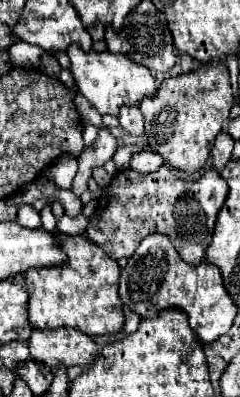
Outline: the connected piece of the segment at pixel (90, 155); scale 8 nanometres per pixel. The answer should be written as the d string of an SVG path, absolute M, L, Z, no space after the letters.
M101 128L97 140L91 146L87 146L77 158L79 170L77 170L77 176L73 180L73 188L71 188L77 196L81 196L87 190L87 182L89 182L93 170L103 166L107 160L111 160L115 150L117 150L115 138L111 136L111 132L107 128Z

